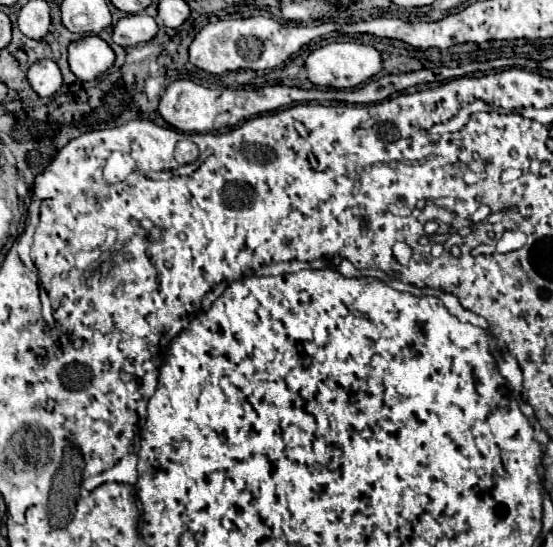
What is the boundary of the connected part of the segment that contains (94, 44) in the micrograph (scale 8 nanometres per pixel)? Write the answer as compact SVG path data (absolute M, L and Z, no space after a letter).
M85 36L67 46L67 58L71 72L79 80L93 80L113 64L115 52L99 36Z

